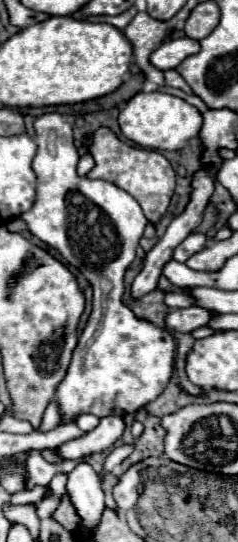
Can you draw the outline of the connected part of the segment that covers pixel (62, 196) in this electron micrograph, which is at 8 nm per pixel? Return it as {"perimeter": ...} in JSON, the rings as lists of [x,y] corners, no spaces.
{"perimeter":[[[45,113],[35,119],[35,141],[39,147],[33,159],[33,173],[37,175],[37,199],[33,207],[21,215],[21,219],[27,223],[29,231],[37,239],[55,247],[71,265],[75,265],[93,287],[93,311],[89,323],[73,353],[69,371],[57,387],[55,399],[61,413],[59,423],[73,423],[83,413],[91,413],[97,417],[123,417],[127,413],[135,413],[165,391],[173,375],[175,355],[173,335],[167,329],[161,329],[149,321],[139,321],[121,301],[121,295],[125,291],[123,275],[135,259],[135,249],[139,245],[139,239],[143,237],[147,219],[139,203],[127,191],[119,189],[109,181],[89,179],[87,175],[77,173],[77,161],[81,155],[75,147],[71,125],[59,113]]]}

